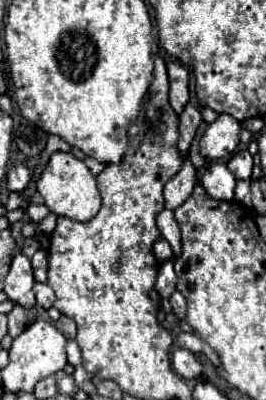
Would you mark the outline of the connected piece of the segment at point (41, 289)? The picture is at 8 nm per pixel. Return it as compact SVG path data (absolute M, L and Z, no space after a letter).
M35 283L35 285L33 285L33 293L35 293L37 303L39 303L41 307L45 307L45 309L53 307L53 303L55 303L55 293L53 293L53 289L51 289L47 283Z

